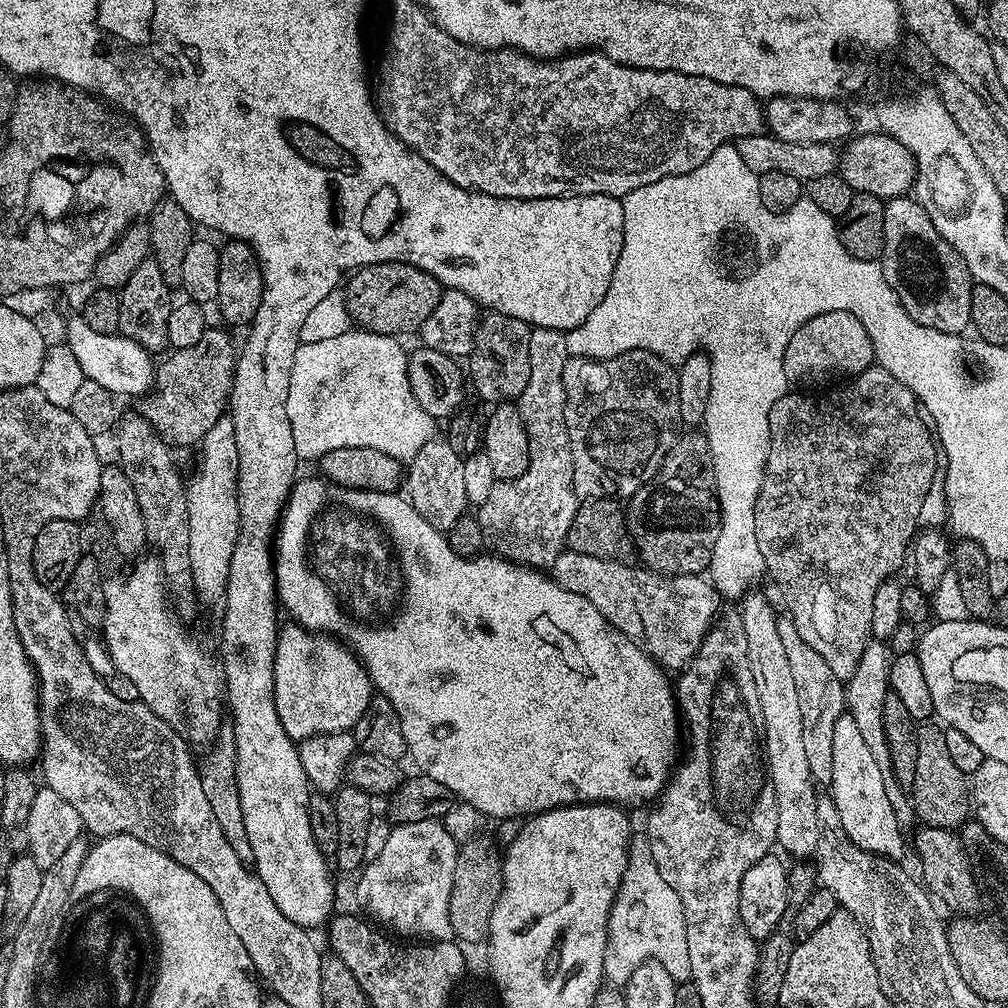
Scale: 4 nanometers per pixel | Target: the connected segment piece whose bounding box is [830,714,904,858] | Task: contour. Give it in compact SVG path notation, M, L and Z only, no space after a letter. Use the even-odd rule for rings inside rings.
M842 715L838 722L834 722L833 753L834 774L830 795L846 834L859 848L871 852L873 856L900 858L896 856L904 852L904 836L900 833L901 822L886 794L885 769L880 768L876 756L870 754L870 746L866 746L862 730L858 730L858 722L854 722L850 715Z

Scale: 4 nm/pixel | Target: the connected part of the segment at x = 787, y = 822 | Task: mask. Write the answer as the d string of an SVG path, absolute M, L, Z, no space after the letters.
M757 590L749 591L747 595L743 597L742 603L744 603L744 605L740 608L740 628L744 631L744 648L748 651L748 668L752 671L752 684L756 687L756 700L760 703L760 716L758 712L758 720L762 725L762 759L766 765L766 772L770 777L770 783L772 783L774 790L776 791L776 805L778 806L778 830L776 831L776 844L779 845L779 847L784 847L790 855L798 856L794 858L812 858L817 855L816 847L820 841L818 806L816 805L816 801L818 799L818 788L813 781L812 775L810 774L810 766L806 763L806 749L802 742L802 709L800 702L798 702L798 686L794 686L794 677L790 671L790 661L786 659L786 646L782 646L782 634L778 634L778 613L772 609L771 602L768 601L762 593L756 591Z

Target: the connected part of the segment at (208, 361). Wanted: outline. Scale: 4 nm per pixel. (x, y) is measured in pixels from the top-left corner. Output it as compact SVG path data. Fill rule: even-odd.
M205 328L202 338L198 338L194 346L169 351L169 356L161 364L159 361L155 365L154 387L143 397L142 412L149 420L158 422L165 433L184 432L186 439L195 441L198 434L203 433L206 428L204 415L207 414L208 408L204 405L204 396L210 395L211 392L213 417L225 415L226 405L232 395L232 373L236 370L238 348L237 345L232 345L231 338L223 332L225 329L220 328Z

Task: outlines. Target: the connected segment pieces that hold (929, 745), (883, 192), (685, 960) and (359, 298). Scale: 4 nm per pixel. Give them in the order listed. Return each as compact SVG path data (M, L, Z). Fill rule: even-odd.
M924 722L917 727L918 762L910 787L914 816L921 825L930 828L959 829L970 816L970 780L954 766L946 747L944 728L936 722Z
M875 130L860 137L853 137L850 146L843 148L838 170L843 179L857 192L877 196L882 201L890 201L895 196L907 196L913 191L916 182L914 154L902 146L887 132Z
M636 838L628 846L628 865L622 874L616 901L608 919L608 945L604 955L604 979L609 985L624 986L648 960L656 960L677 982L687 981L690 970L690 950L686 946L686 918L680 896L658 874L650 854L647 839Z
M406 262L369 264L367 268L355 269L347 280L348 289L343 289L342 295L351 319L365 332L387 333L390 329L397 338L404 338L407 332L419 333L422 322L438 306L442 291L442 285L426 270ZM391 324L392 328L388 328Z

